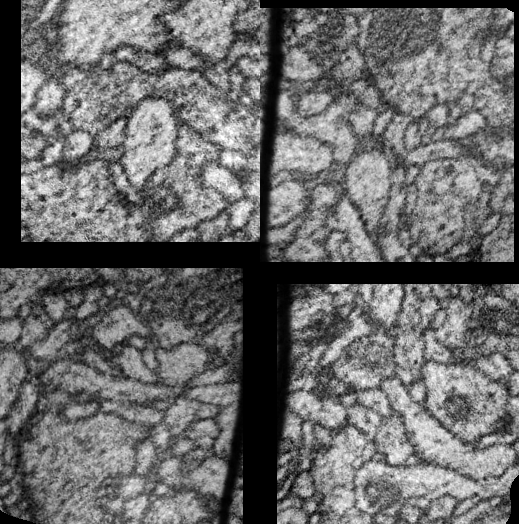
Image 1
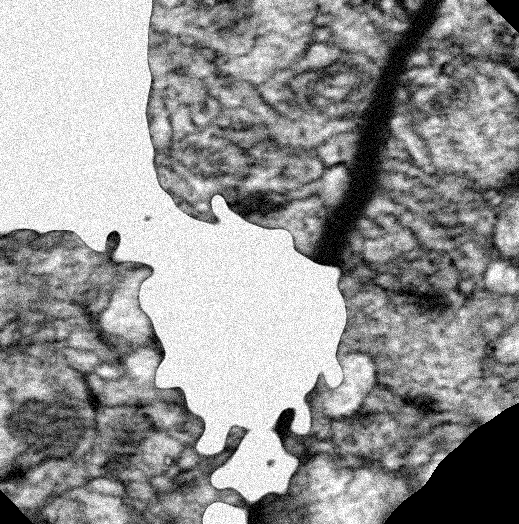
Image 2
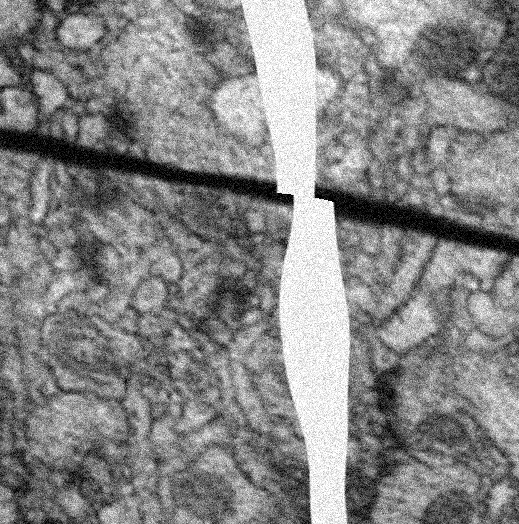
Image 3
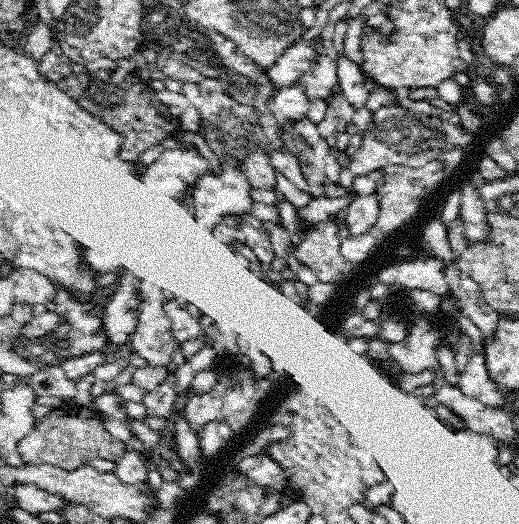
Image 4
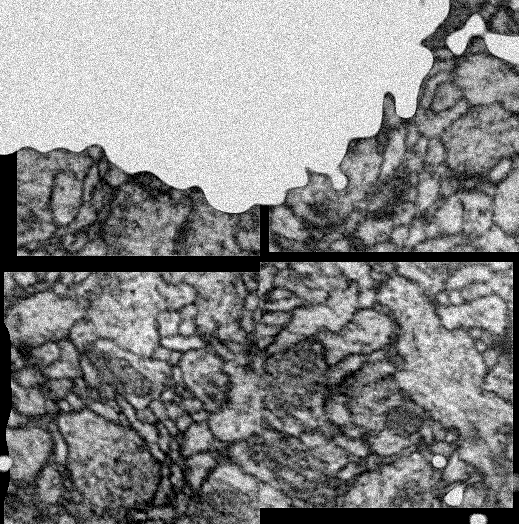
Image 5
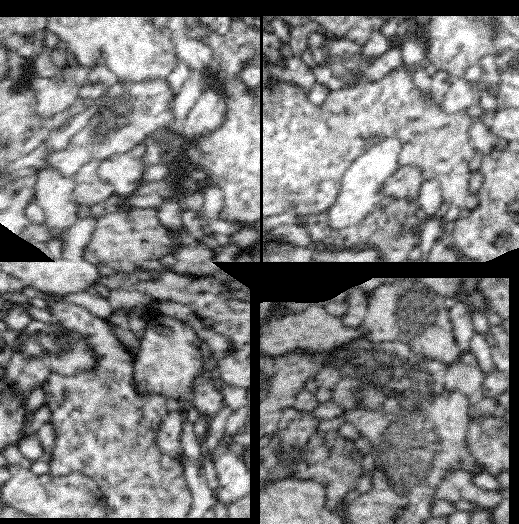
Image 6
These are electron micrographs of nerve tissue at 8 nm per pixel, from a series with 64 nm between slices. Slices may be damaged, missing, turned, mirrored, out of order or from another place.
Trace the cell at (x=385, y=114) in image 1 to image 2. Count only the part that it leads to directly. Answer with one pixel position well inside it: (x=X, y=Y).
(x=81, y=361)

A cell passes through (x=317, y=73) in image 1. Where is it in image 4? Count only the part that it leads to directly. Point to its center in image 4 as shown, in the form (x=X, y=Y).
(x=51, y=382)

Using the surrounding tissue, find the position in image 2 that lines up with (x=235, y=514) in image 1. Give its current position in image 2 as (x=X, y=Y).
(x=376, y=31)

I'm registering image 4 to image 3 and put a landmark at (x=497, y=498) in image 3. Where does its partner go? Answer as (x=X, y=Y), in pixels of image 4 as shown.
(x=44, y=37)

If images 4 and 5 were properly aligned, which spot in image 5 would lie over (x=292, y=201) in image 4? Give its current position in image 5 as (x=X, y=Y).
(x=240, y=348)

